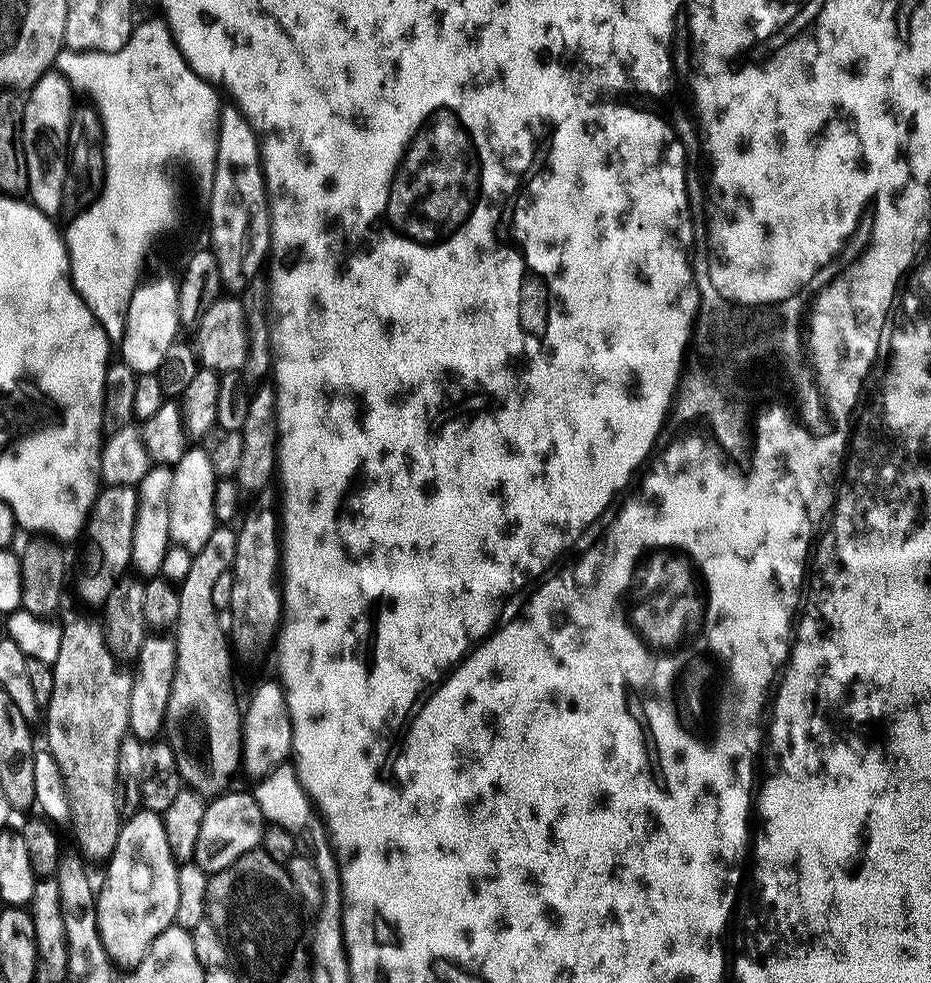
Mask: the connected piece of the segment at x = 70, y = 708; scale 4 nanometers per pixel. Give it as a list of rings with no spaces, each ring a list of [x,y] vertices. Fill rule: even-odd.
[[[72,616],[68,621],[63,621],[60,629],[60,645],[58,646],[58,658],[56,663],[51,665],[52,672],[52,693],[48,696],[48,704],[46,700],[46,712],[48,708],[48,748],[47,755],[54,758],[54,762],[58,762],[58,770],[64,779],[64,789],[68,795],[68,811],[70,813],[70,825],[72,824],[72,832],[76,835],[76,844],[81,848],[79,851],[83,853],[89,861],[101,860],[107,861],[111,857],[114,846],[118,846],[118,834],[120,833],[120,825],[122,823],[122,815],[120,816],[120,800],[116,797],[116,771],[120,768],[120,747],[124,744],[124,736],[129,735],[128,715],[130,714],[130,690],[132,689],[131,671],[123,672],[120,668],[115,656],[110,654],[110,650],[104,641],[104,630],[99,623],[96,624],[92,620],[87,620],[84,616]]]

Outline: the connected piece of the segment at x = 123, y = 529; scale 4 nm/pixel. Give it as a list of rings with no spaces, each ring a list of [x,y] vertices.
[[[114,485],[101,487],[92,503],[92,512],[88,515],[86,537],[88,536],[88,561],[84,564],[84,573],[76,580],[76,592],[88,604],[103,606],[110,598],[110,590],[120,583],[129,571],[132,563],[132,543],[134,542],[134,522],[136,521],[135,487]]]

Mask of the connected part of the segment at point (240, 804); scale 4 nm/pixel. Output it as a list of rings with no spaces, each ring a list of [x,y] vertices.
[[[225,791],[209,799],[202,814],[194,863],[209,874],[222,871],[238,858],[242,858],[242,854],[246,854],[250,849],[261,847],[266,821],[260,813],[255,795],[251,791],[232,791]]]

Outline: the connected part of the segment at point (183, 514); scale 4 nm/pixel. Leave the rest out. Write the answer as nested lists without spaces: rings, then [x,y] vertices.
[[[189,447],[172,468],[172,485],[168,491],[170,506],[170,541],[193,554],[206,546],[210,534],[218,527],[214,518],[214,490],[218,477],[210,466],[210,458],[203,447]]]

